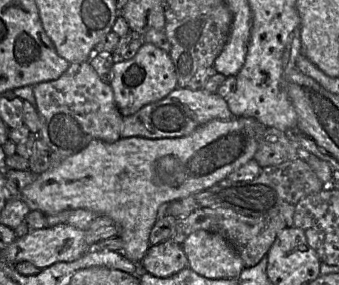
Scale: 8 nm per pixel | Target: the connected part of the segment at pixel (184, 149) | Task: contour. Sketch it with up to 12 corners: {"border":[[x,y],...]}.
{"border":[[265,128],[94,139],[20,198],[110,217],[139,264],[161,205],[253,159]]}

